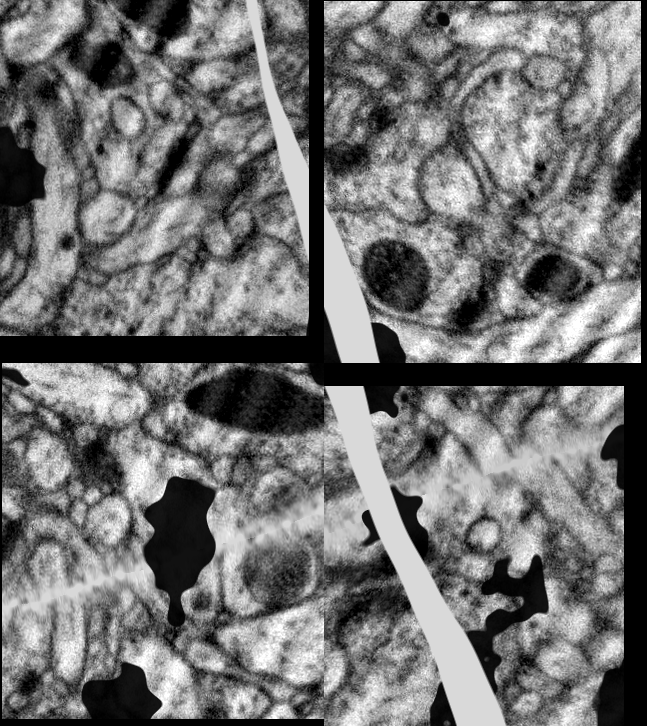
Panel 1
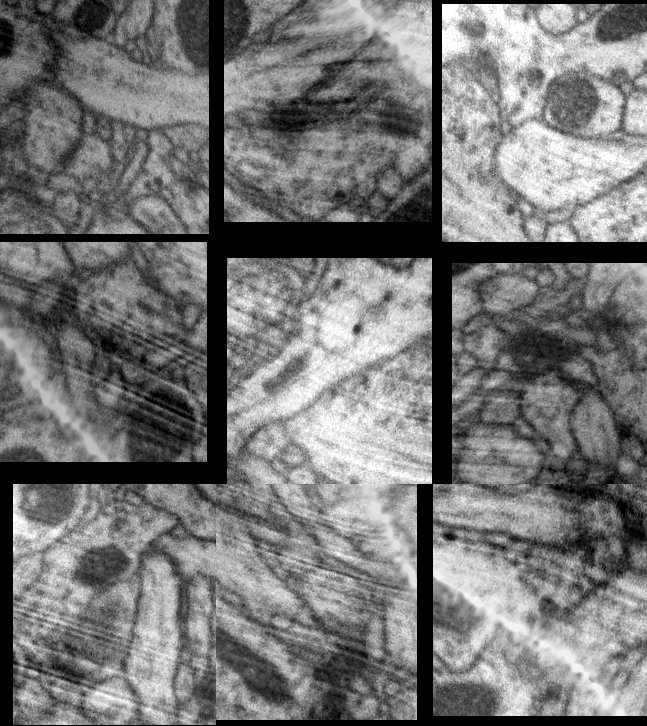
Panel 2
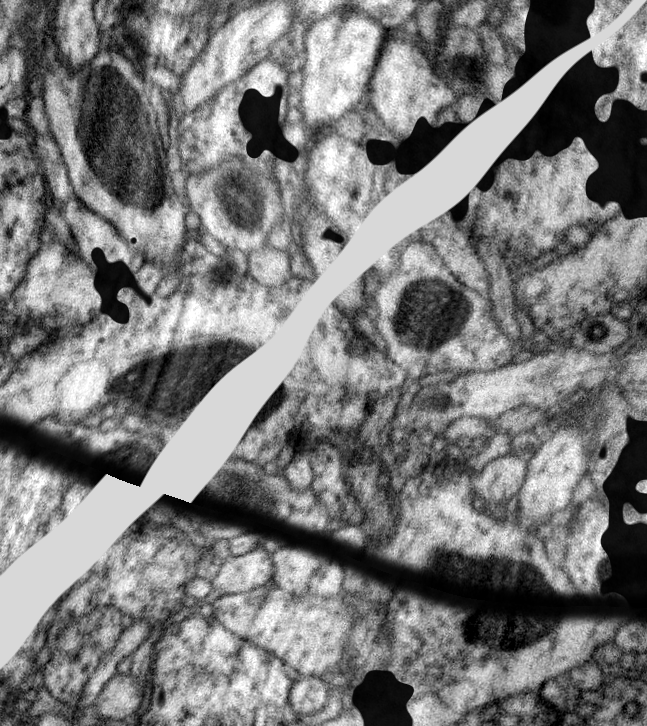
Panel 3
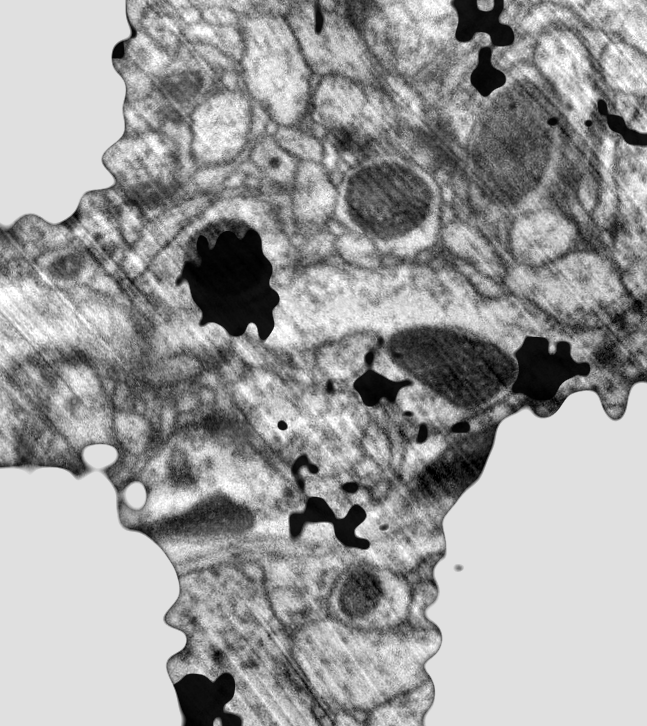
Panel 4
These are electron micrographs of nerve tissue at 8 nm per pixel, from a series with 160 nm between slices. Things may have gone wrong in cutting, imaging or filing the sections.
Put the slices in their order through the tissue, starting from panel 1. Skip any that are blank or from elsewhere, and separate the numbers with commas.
1, 2, 4, 3

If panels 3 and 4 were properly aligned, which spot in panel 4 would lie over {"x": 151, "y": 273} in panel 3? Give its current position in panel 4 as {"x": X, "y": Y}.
{"x": 501, "y": 273}

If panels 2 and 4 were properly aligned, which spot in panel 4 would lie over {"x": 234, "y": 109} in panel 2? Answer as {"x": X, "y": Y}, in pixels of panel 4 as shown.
{"x": 249, "y": 351}

